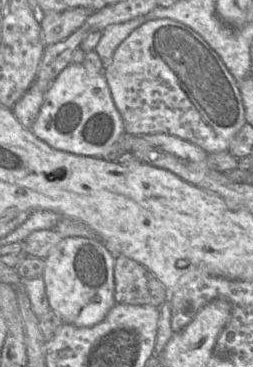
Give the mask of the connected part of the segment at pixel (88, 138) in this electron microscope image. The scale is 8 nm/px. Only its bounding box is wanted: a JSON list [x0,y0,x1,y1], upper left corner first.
[31,63,125,158]

